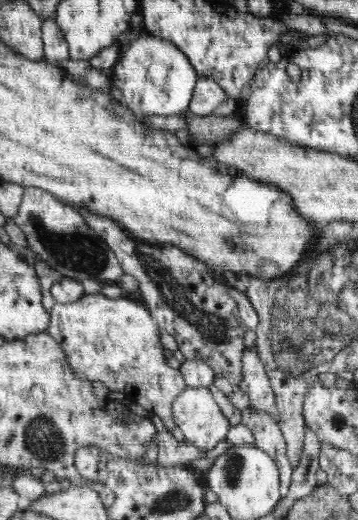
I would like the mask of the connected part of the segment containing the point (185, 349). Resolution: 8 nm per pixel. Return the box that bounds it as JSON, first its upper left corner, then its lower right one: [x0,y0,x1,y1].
[76,207,257,386]

